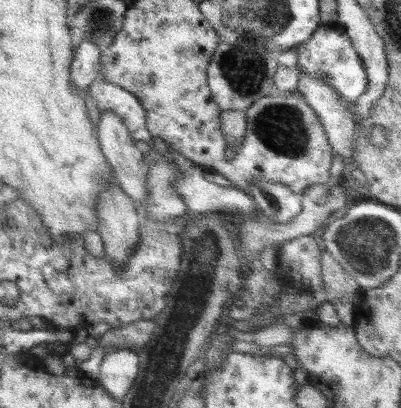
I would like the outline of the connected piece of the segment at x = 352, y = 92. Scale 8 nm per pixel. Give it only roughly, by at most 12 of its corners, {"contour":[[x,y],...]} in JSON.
{"contour":[[338,26],[297,46],[298,67],[352,105],[367,89],[364,62]]}

